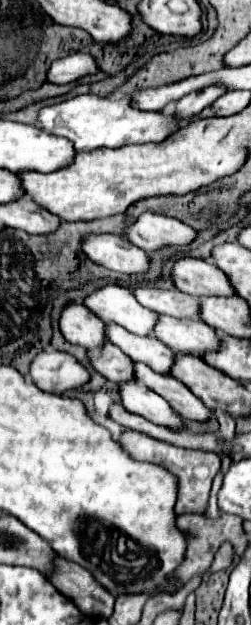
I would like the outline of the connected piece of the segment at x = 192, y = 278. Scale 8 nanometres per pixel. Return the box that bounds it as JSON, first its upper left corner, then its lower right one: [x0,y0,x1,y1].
[172,257,234,297]

